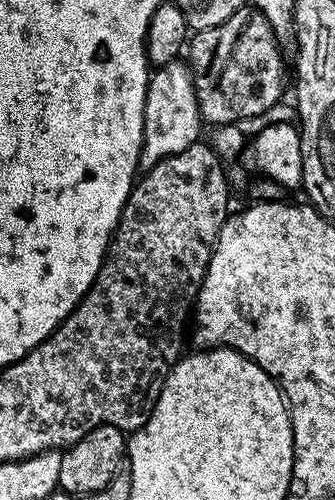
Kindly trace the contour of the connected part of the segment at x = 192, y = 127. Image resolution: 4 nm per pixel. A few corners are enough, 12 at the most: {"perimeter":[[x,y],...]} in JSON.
{"perimeter":[[187,61],[155,67],[139,169],[193,146],[200,105]]}

